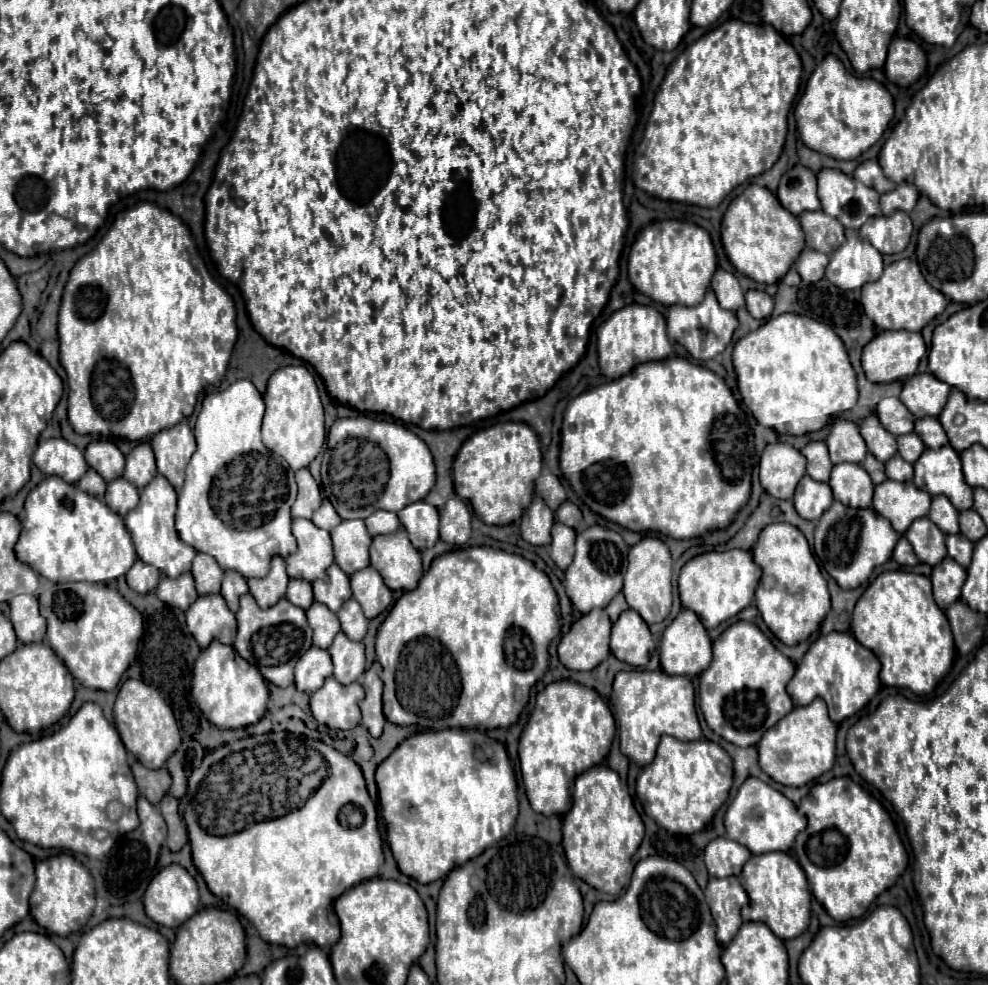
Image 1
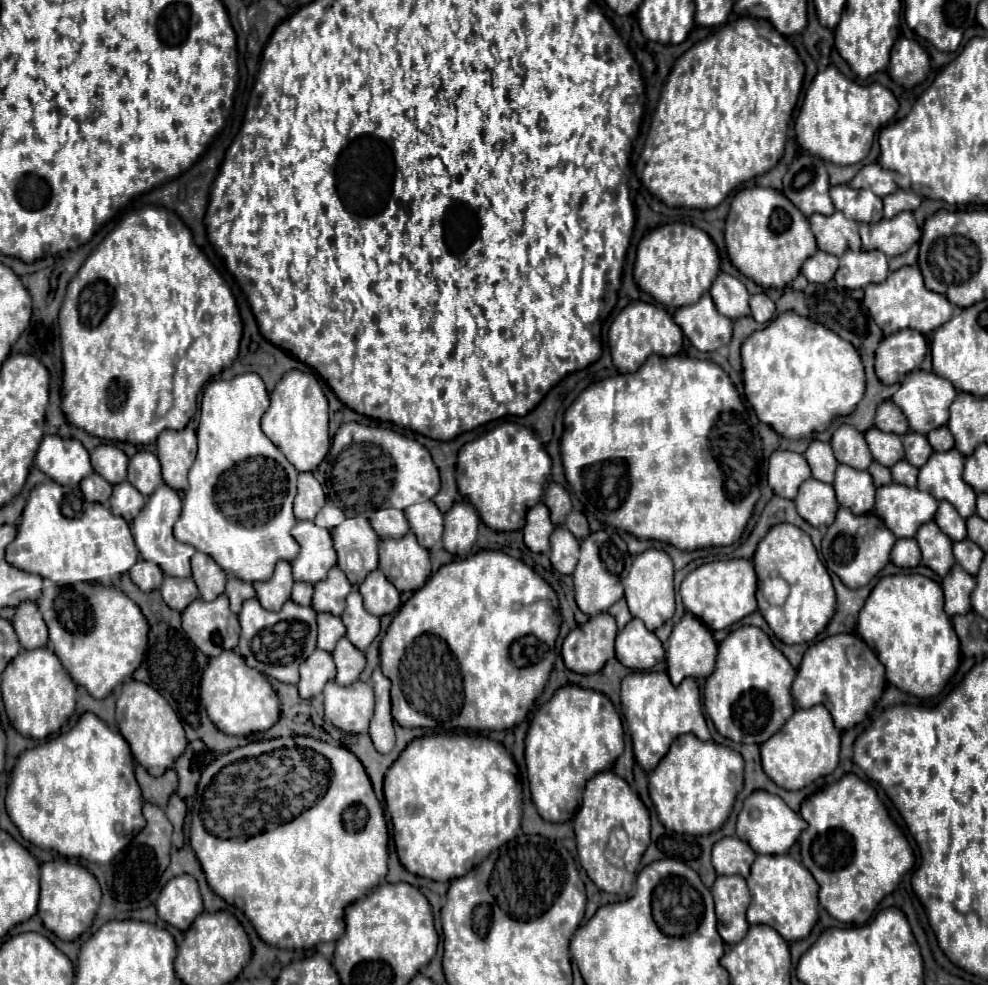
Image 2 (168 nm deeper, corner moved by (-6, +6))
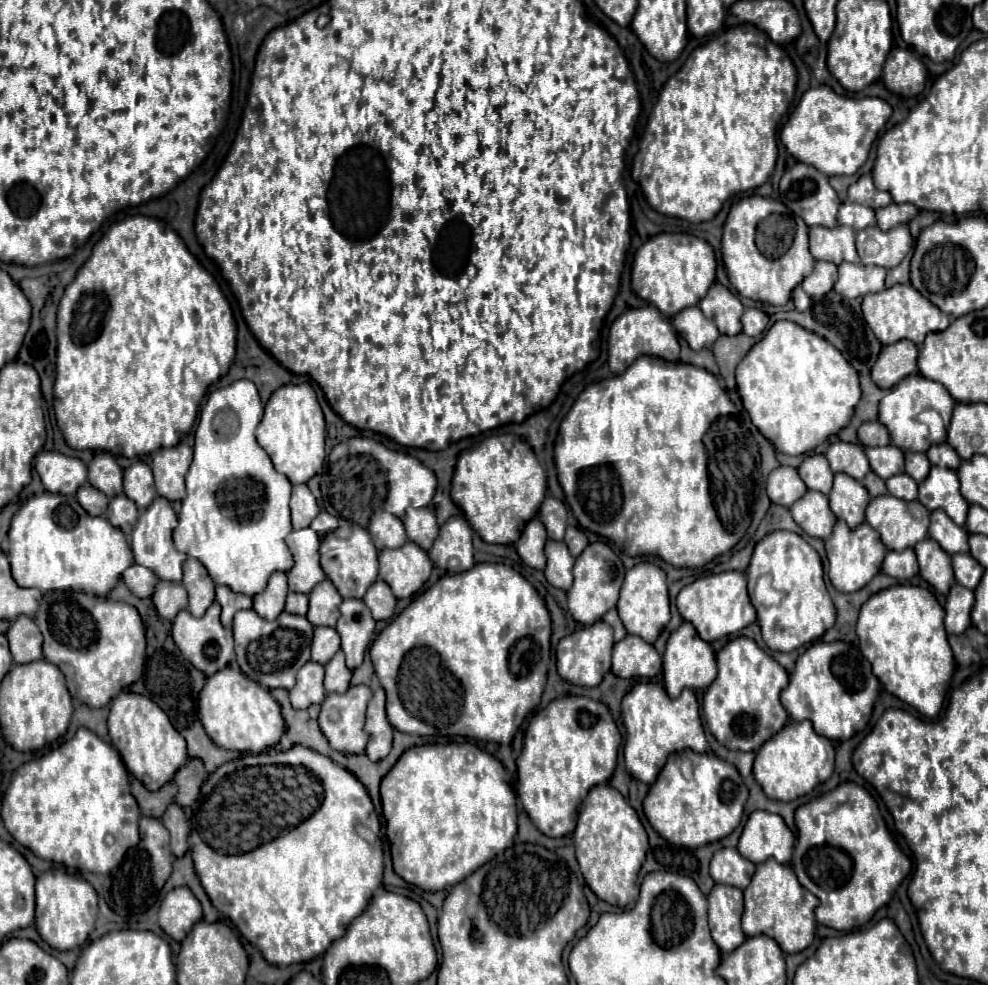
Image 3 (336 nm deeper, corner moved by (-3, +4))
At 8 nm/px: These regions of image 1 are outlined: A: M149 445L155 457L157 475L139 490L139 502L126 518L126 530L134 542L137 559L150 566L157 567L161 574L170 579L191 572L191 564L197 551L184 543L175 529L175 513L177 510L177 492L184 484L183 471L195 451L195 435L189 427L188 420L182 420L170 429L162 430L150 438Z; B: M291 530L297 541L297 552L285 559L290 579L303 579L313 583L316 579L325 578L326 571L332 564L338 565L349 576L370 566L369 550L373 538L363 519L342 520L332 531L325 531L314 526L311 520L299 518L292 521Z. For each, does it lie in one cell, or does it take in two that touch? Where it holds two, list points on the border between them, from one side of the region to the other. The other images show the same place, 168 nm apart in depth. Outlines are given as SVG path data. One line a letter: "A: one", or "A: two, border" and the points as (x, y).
A: two, border (157, 474), (160, 474), (177, 491)
B: two, border (329, 531), (333, 561), (335, 563)

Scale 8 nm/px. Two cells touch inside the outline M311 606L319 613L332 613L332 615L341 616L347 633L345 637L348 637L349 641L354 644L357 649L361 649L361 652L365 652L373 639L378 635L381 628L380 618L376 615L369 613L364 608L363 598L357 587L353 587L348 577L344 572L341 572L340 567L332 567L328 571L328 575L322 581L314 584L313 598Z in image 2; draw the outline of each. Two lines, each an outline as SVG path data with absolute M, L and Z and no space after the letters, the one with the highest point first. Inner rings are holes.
M332 567L326 578L314 584L311 606L319 613L341 616L345 609L346 597L353 588L340 567Z
M354 587L346 597L341 618L347 629L345 637L348 637L357 649L361 649L361 652L365 652L373 639L382 631L380 618L364 608L363 598L357 587Z

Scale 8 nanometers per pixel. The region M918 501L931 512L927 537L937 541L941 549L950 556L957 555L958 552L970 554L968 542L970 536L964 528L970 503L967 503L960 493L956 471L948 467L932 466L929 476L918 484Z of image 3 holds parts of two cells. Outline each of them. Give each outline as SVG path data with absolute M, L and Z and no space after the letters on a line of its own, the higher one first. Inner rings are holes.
M932 466L929 470L929 476L926 476L922 483L918 484L918 501L930 512L941 509L947 513L947 516L959 527L966 524L967 513L970 503L967 503L960 493L959 479L956 471L948 467Z
M941 509L931 512L927 537L937 541L950 556L957 555L958 552L970 554L968 531L956 525Z

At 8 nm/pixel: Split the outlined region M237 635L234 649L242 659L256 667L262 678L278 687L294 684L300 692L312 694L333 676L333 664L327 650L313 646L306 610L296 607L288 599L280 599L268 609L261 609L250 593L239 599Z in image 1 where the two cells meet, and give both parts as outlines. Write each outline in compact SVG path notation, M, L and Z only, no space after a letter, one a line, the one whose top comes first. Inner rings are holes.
M250 593L239 599L237 635L234 649L242 659L256 667L262 678L278 687L287 688L295 683L294 667L298 659L313 647L310 625L307 622L306 610L296 607L288 599L280 599L268 609L261 609Z
M310 647L295 663L294 686L300 692L312 694L333 676L333 664L327 650Z

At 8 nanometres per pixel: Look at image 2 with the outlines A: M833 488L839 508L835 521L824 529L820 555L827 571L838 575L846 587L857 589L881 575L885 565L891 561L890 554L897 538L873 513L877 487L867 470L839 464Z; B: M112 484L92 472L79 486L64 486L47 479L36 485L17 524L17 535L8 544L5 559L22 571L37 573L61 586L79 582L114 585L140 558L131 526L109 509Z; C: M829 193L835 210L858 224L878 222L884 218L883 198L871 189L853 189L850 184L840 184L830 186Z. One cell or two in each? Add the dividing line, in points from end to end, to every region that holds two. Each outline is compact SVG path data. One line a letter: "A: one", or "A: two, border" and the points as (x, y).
A: two, border (839, 506), (843, 505), (857, 513), (872, 512)
B: two, border (79, 486), (78, 488), (88, 500), (107, 505)
C: one

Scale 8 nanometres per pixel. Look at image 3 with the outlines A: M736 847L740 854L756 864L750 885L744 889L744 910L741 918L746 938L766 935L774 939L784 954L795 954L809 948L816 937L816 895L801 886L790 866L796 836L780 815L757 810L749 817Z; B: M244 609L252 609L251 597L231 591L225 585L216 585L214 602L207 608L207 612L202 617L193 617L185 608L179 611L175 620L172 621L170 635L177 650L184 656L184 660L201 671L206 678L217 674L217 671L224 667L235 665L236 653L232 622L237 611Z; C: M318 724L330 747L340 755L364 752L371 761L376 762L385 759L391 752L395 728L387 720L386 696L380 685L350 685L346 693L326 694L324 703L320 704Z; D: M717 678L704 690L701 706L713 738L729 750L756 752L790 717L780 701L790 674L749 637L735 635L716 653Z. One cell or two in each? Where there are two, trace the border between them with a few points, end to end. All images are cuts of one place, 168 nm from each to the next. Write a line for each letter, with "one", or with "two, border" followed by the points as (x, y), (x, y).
A: two, border (756, 864), (769, 858), (773, 858), (779, 863), (789, 864)
B: two, border (214, 602), (221, 607), (219, 620), (225, 626), (231, 628)
C: two, border (373, 687), (365, 710), (363, 729), (367, 739), (364, 752)
D: one

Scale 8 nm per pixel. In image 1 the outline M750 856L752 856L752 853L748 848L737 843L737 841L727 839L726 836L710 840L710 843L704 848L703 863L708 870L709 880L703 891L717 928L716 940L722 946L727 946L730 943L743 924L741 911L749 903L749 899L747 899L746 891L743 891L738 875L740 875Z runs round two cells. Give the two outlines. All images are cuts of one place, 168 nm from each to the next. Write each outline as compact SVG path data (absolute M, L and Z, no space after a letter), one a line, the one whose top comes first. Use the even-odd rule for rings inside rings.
M720 836L710 840L703 853L703 863L711 877L739 877L752 853L737 841Z
M711 877L704 896L716 926L716 940L727 946L743 924L741 911L749 903L738 877Z

